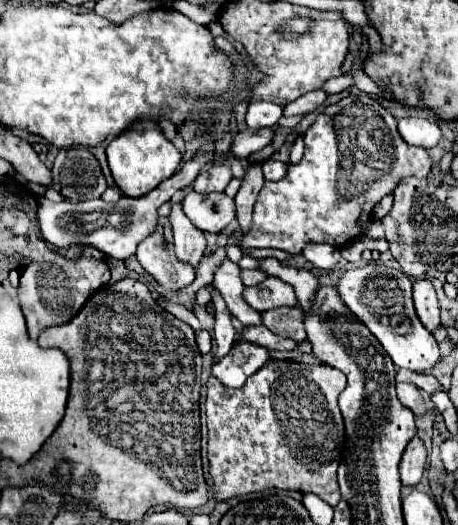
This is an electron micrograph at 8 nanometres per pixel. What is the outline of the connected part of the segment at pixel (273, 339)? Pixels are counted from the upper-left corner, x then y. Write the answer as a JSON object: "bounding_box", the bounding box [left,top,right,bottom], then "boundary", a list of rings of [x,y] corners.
{"bounding_box":[240,326,312,354],"boundary":[[[246,326],[240,338],[246,342],[260,344],[268,350],[300,350],[300,352],[312,354],[312,344],[308,342],[308,338],[302,342],[294,342],[292,338],[282,338],[274,332],[270,332],[266,326]]]}

